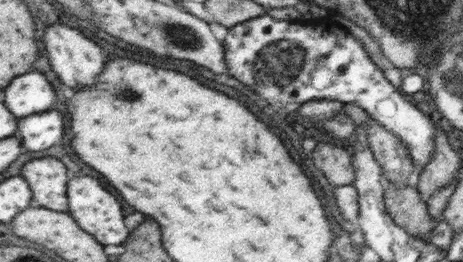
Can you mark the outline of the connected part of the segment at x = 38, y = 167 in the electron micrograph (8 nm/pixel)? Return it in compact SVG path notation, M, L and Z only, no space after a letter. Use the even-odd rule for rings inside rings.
M56 157L36 159L24 165L21 175L28 178L35 191L35 202L54 211L71 211L70 169Z

